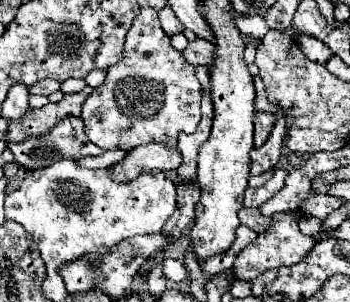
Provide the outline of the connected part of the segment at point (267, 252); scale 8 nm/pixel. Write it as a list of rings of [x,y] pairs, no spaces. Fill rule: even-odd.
[[[278,212],[272,214],[274,222],[270,224],[270,228],[262,234],[256,236],[254,242],[250,242],[234,260],[234,274],[238,280],[254,280],[258,274],[264,274],[270,268],[278,268],[278,266],[292,266],[296,262],[300,262],[316,244],[310,236],[304,236],[298,230],[298,216],[296,212]]]

